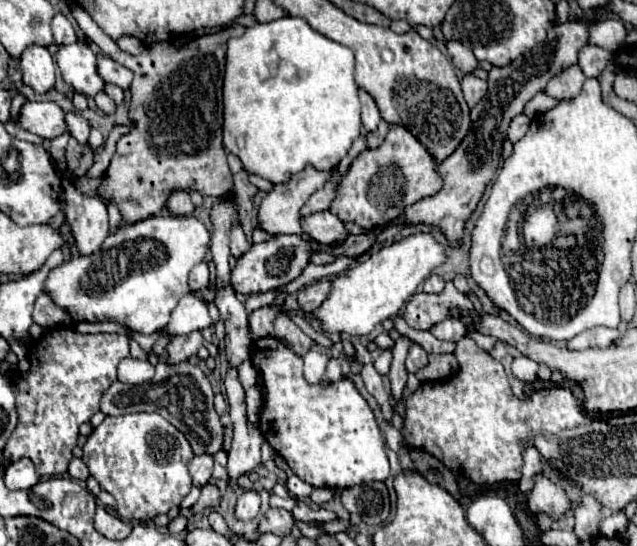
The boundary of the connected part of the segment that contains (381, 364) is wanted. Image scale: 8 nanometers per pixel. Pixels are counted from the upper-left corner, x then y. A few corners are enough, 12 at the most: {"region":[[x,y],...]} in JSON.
{"region":[[384,350],[374,362],[380,374],[388,374],[392,350]]}

